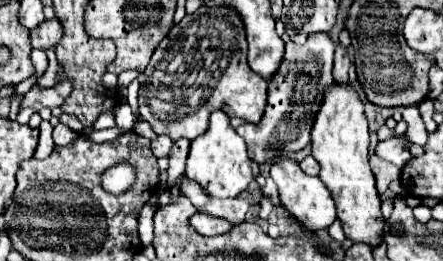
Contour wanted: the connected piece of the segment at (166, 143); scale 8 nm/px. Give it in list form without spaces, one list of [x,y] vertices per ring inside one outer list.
[[[156,137],[152,143],[150,143],[150,151],[154,153],[154,157],[168,157],[168,151],[172,147],[172,139],[168,137]]]

